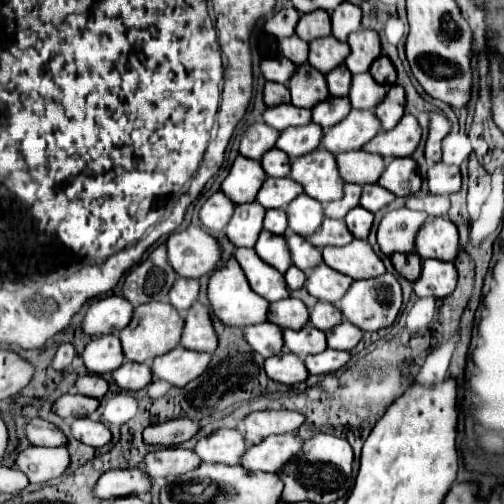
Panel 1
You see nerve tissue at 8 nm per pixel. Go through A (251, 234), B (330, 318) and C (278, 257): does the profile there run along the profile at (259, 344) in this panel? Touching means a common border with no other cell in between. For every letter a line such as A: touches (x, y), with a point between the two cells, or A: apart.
A: apart
B: apart
C: apart

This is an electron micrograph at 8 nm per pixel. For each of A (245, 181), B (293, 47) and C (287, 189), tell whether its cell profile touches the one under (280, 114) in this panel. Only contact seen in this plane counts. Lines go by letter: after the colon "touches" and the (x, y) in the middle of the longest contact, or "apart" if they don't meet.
A: apart
B: apart
C: apart

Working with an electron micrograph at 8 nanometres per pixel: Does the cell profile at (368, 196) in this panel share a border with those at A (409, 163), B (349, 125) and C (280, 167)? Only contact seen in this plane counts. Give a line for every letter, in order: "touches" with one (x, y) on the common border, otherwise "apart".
A: touches (386, 189)
B: apart
C: apart

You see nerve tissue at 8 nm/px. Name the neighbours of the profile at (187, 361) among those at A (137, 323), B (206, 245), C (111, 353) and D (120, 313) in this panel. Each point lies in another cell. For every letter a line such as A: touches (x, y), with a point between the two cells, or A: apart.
A: touches (165, 352)
B: apart
C: apart
D: apart

